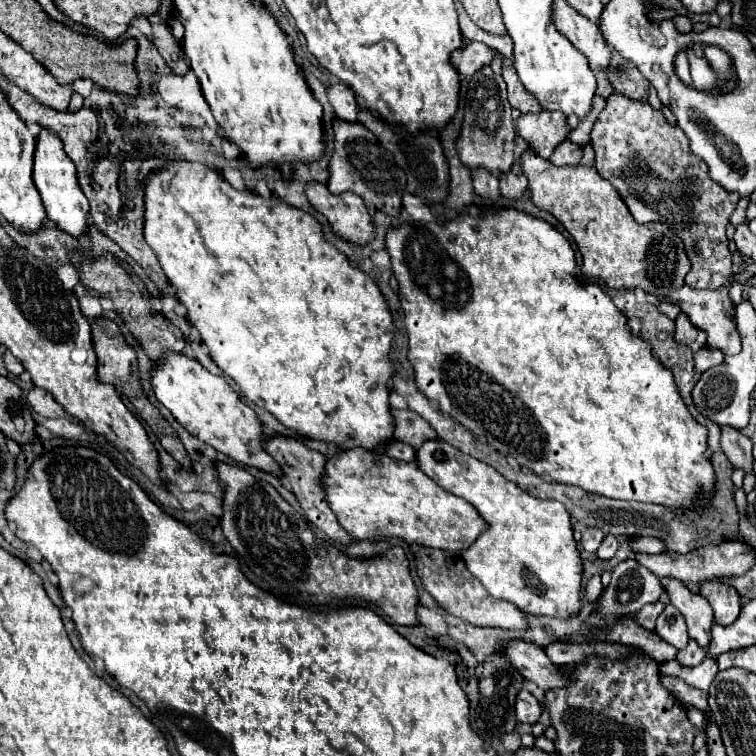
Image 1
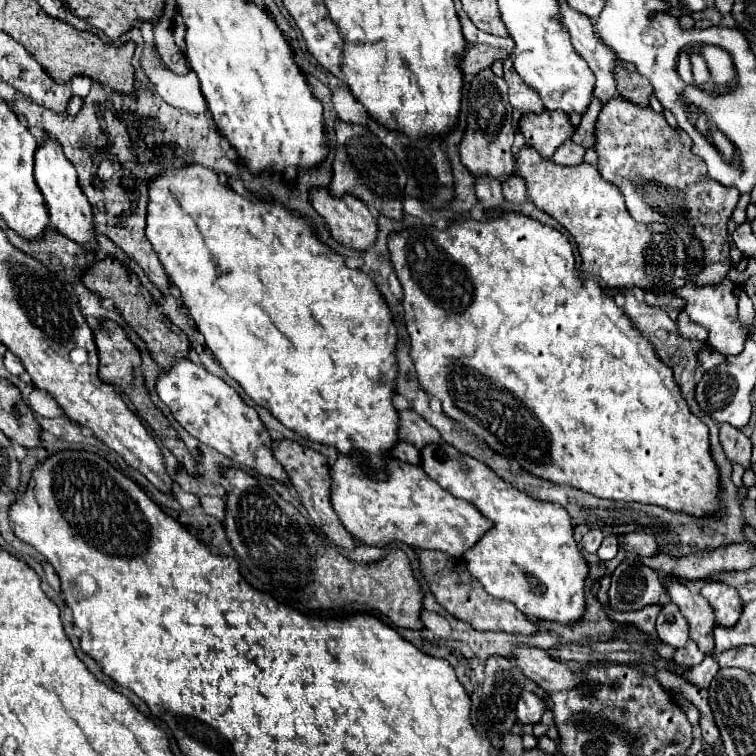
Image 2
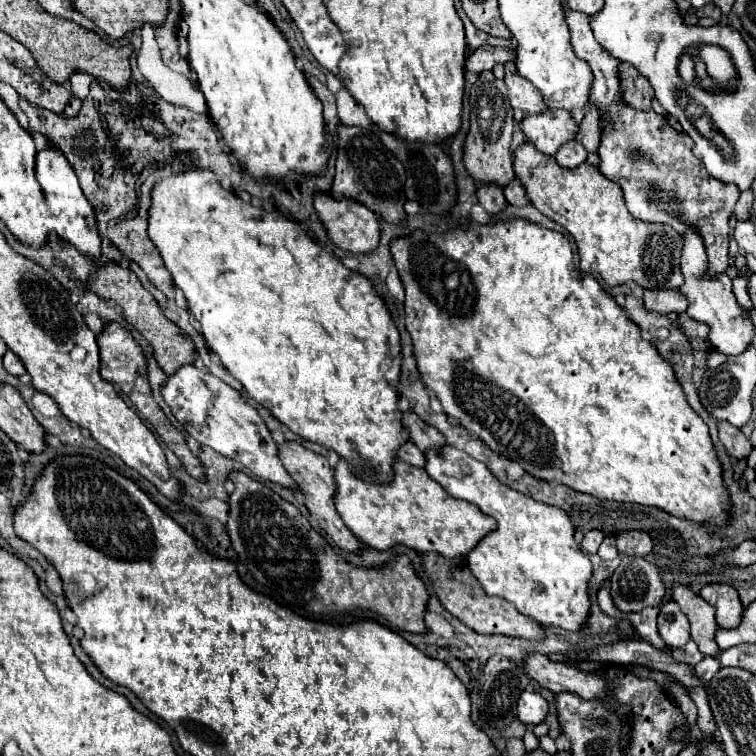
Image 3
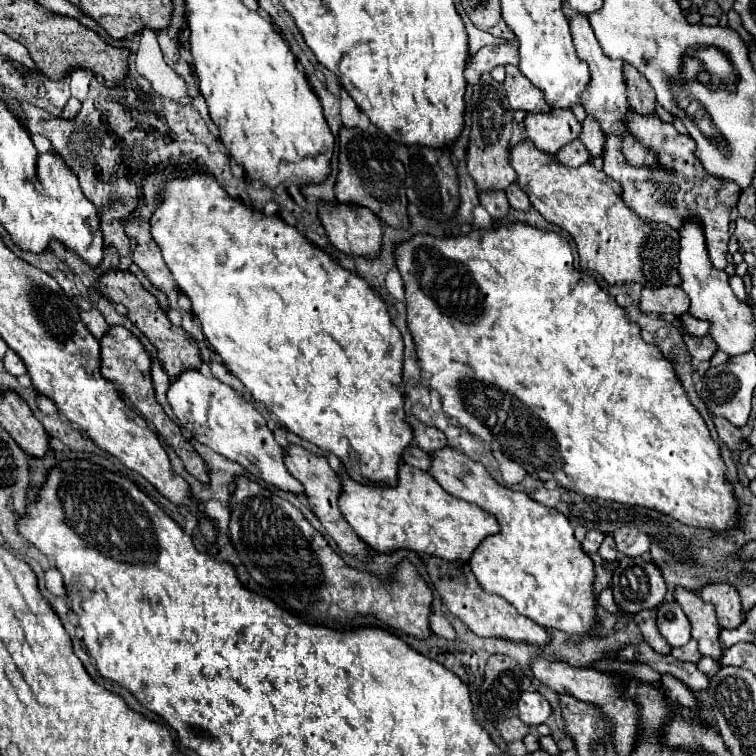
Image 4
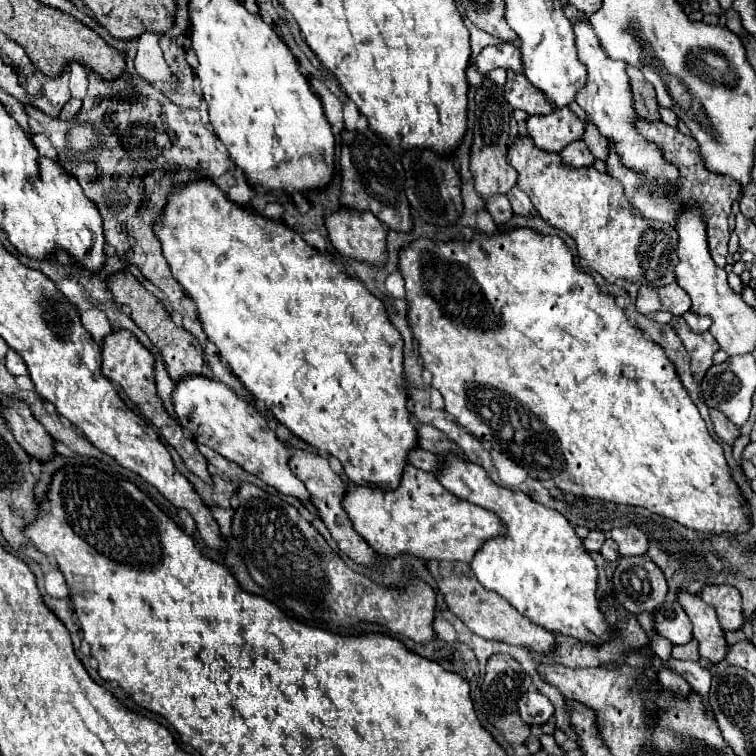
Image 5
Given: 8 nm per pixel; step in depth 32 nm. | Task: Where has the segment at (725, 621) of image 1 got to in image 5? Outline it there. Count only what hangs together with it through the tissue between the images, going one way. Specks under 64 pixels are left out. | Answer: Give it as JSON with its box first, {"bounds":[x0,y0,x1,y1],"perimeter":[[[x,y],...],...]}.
{"bounds":[700,584,744,630],"perimeter":[[[724,584],[706,586],[700,592],[700,598],[716,608],[718,622],[724,630],[738,630],[744,624],[740,592],[736,592],[736,588]]]}

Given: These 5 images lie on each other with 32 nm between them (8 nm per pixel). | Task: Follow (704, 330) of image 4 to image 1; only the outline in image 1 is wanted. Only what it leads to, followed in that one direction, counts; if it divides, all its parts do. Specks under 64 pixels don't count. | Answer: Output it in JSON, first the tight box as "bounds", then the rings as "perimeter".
{"bounds":[676,312,706,344],"perimeter":[[[682,312],[676,318],[676,340],[680,340],[680,344],[694,344],[700,338],[700,344],[706,342],[704,332],[700,332],[698,328],[694,328],[688,320],[688,316],[684,316]]]}

